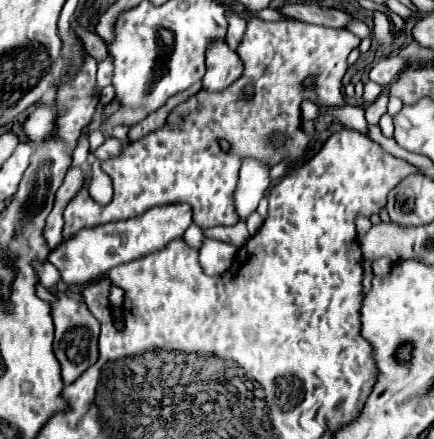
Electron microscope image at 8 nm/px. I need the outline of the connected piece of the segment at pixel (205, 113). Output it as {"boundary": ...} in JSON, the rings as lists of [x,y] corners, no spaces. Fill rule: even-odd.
{"boundary":[[[250,18],[247,21],[245,37],[241,45],[237,47],[237,55],[243,61],[243,75],[231,85],[229,89],[223,89],[223,93],[209,93],[207,89],[197,91],[187,101],[179,103],[167,117],[165,125],[151,131],[143,139],[135,143],[127,143],[123,147],[123,153],[115,159],[107,159],[101,163],[101,169],[111,177],[113,181],[113,201],[105,207],[97,205],[89,193],[87,185],[81,189],[81,193],[67,205],[65,209],[65,227],[63,237],[69,237],[71,233],[77,233],[85,227],[103,225],[109,221],[121,221],[131,219],[155,205],[167,205],[167,203],[187,203],[193,209],[193,219],[199,227],[213,227],[213,225],[235,225],[239,223],[239,215],[233,207],[233,189],[237,185],[239,167],[243,159],[257,159],[269,167],[281,163],[281,161],[295,161],[301,157],[311,141],[309,133],[303,131],[301,123],[301,103],[311,101],[315,105],[325,107],[345,107],[343,97],[343,75],[347,71],[347,55],[359,45],[359,37],[356,37],[347,29],[333,29],[319,25],[311,25],[299,21],[261,21]],[[307,79],[313,79],[311,89],[305,87]],[[253,83],[253,101],[243,103],[243,109],[229,109],[229,105],[237,105],[239,93],[245,85]],[[273,131],[281,131],[289,137],[289,143],[285,147],[269,147],[265,145],[265,137]],[[217,139],[229,139],[231,149],[221,151],[217,145]]]}

